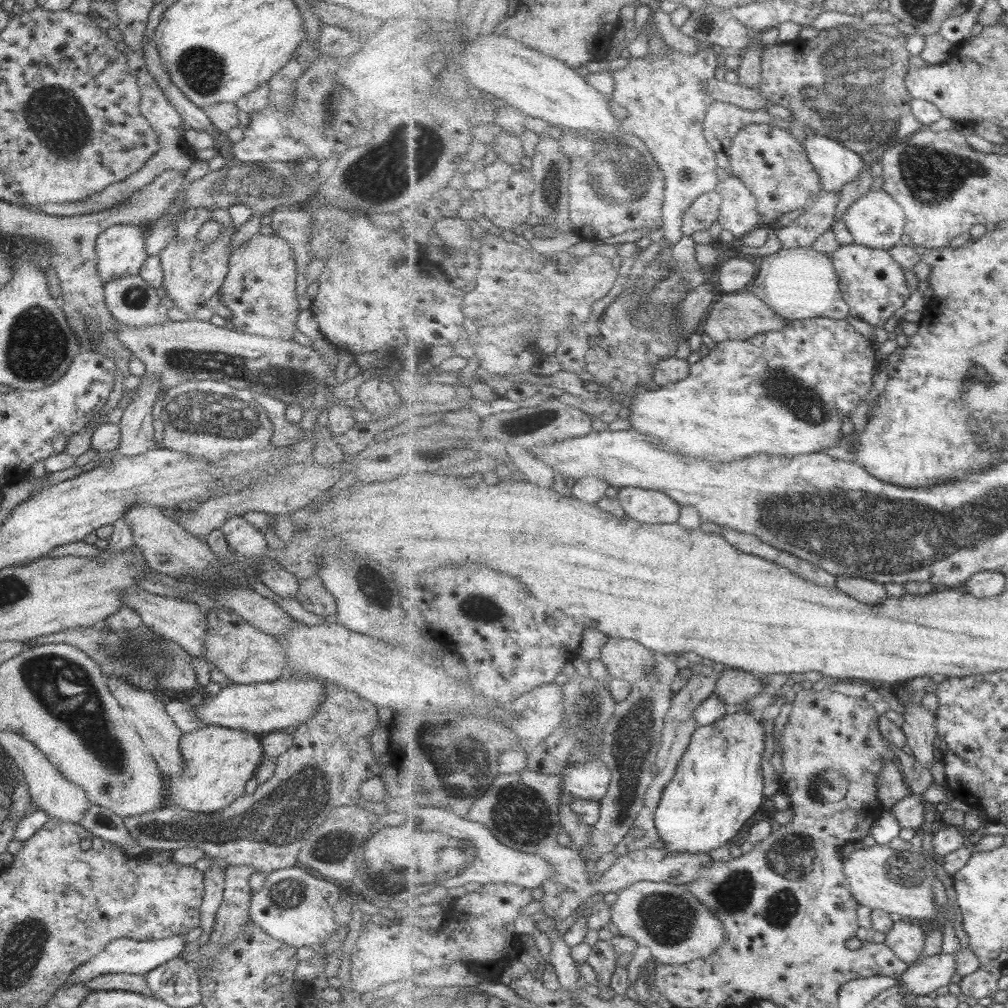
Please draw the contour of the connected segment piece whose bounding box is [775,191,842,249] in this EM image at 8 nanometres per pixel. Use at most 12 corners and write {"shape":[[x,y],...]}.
{"shape":[[823,191],[786,227],[781,249],[811,247],[831,230],[841,197]]}

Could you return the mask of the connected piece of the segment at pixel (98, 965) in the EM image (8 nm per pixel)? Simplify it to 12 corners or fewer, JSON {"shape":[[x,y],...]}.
{"shape":[[192,935],[109,942],[61,988],[103,974],[147,972],[178,958]]}

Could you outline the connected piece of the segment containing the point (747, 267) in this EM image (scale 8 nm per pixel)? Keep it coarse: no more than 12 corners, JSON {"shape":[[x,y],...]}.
{"shape":[[731,257],[720,269],[720,290],[748,289],[758,266],[744,257]]}

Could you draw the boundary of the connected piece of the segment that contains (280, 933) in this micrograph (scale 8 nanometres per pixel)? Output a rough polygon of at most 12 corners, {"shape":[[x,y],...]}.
{"shape":[[294,865],[270,872],[248,917],[295,950],[335,934],[340,887]]}

